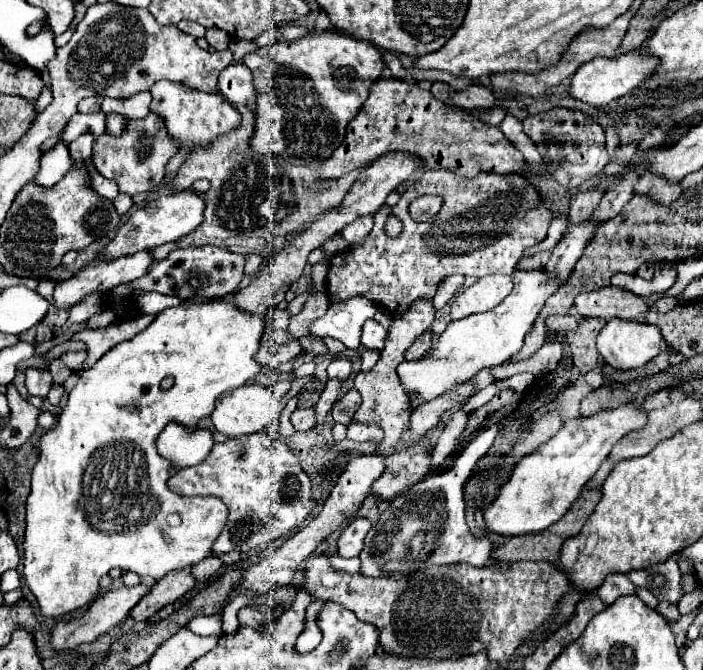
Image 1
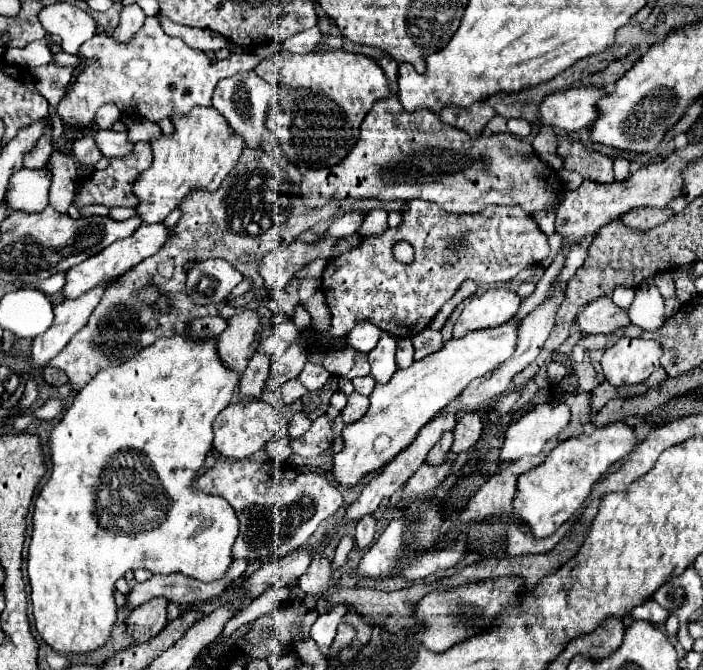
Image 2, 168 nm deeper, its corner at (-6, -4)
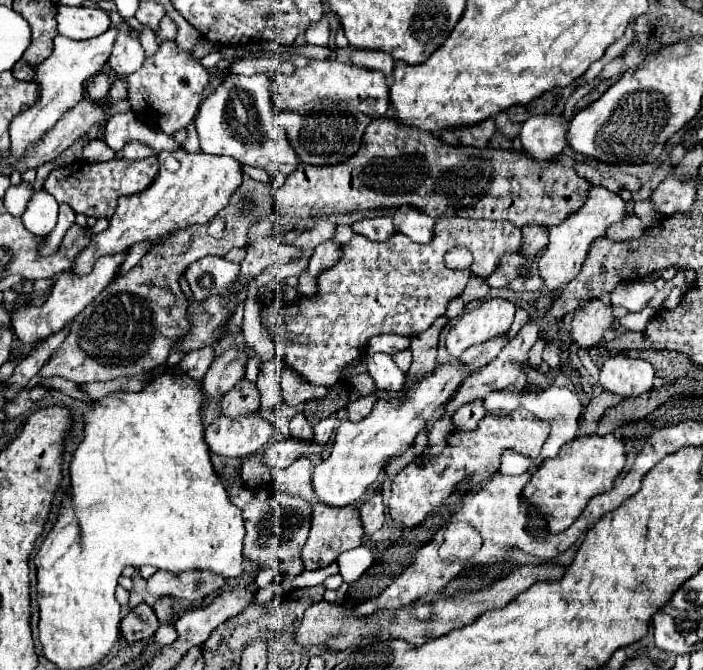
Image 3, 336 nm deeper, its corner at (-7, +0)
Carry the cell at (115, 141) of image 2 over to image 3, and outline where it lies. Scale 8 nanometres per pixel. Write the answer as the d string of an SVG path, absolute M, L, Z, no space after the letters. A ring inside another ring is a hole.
M128 141L128 143L122 147L120 153L122 153L124 159L144 159L144 157L154 155L150 147L146 147L146 145L138 143L138 141Z

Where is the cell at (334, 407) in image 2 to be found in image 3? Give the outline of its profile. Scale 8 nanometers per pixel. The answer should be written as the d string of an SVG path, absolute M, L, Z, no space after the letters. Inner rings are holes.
M336 413L330 415L330 417L326 417L326 419L322 419L322 421L314 427L314 439L316 439L316 443L326 443L326 441L334 435L338 423L340 423L340 421L338 421Z

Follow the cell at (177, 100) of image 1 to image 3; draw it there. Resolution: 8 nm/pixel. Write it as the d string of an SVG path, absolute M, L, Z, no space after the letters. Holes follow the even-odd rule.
M178 147L174 151L162 151L158 161L160 169L156 179L138 195L126 195L118 199L118 209L112 215L110 227L94 235L90 247L86 247L86 251L82 251L78 257L78 263L74 263L74 273L88 273L98 257L124 251L138 241L148 239L156 243L176 229L210 221L222 207L226 207L228 197L238 183L242 183L242 165L234 157L208 155L204 151L188 153L186 149Z

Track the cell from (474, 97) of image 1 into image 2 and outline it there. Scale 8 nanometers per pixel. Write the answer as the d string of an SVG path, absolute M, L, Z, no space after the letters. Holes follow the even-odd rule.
M475 103L469 109L447 107L439 113L439 119L451 127L457 127L469 135L481 135L483 127L493 119L495 111L489 103Z

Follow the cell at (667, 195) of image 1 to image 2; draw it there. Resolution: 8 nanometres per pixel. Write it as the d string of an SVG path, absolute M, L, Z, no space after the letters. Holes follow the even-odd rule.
M643 207L643 209L633 209L629 213L625 213L621 217L623 223L627 223L629 229L633 231L649 231L653 229L655 225L661 225L665 223L673 213L663 207L663 209L651 209L651 207Z

